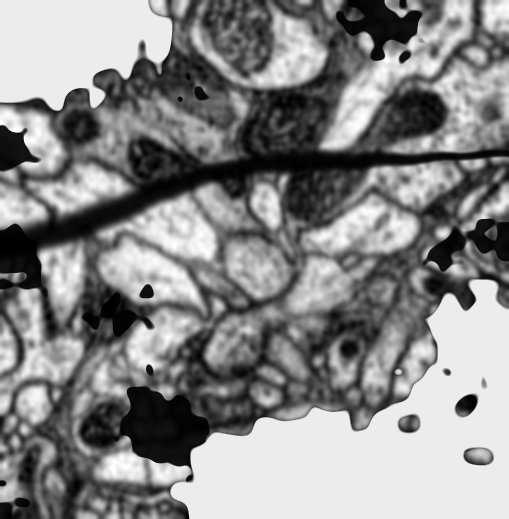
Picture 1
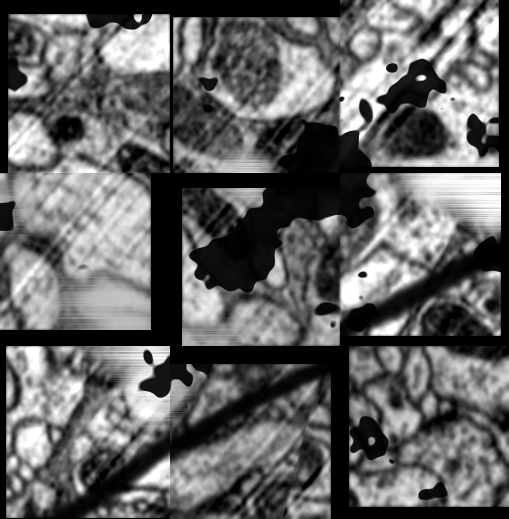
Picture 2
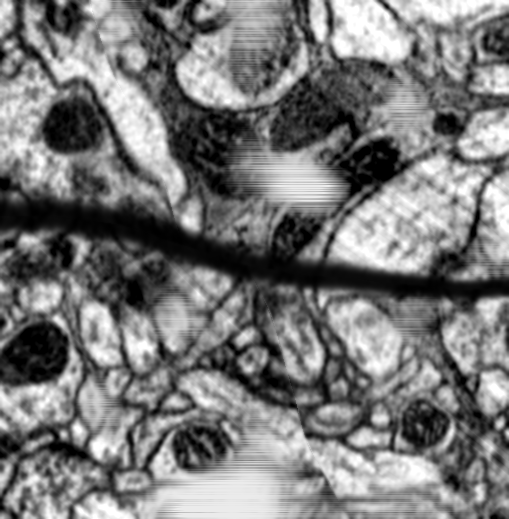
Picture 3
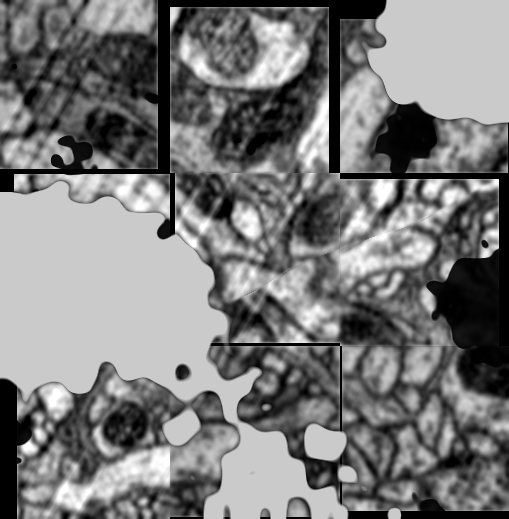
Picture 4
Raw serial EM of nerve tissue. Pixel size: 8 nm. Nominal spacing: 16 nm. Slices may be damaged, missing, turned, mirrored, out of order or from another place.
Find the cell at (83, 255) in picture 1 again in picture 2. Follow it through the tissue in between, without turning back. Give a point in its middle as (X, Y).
(35, 282)

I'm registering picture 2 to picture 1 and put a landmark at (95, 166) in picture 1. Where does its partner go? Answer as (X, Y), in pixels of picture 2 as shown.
(82, 161)

